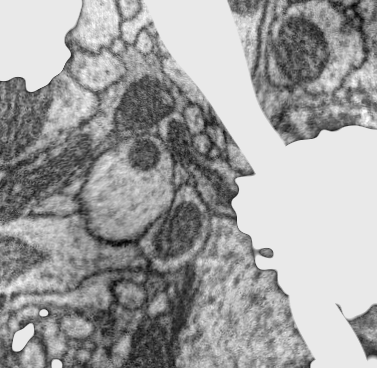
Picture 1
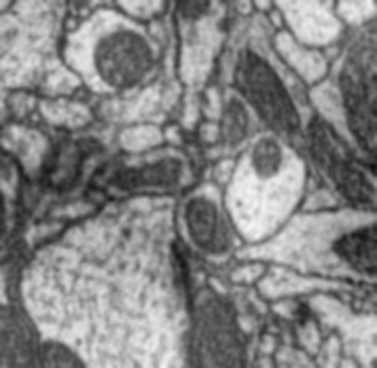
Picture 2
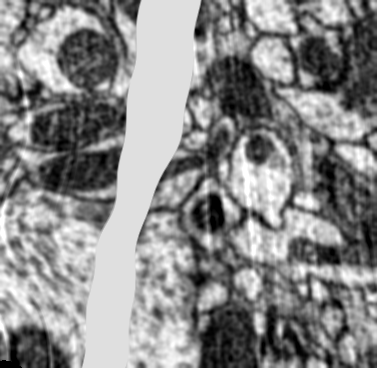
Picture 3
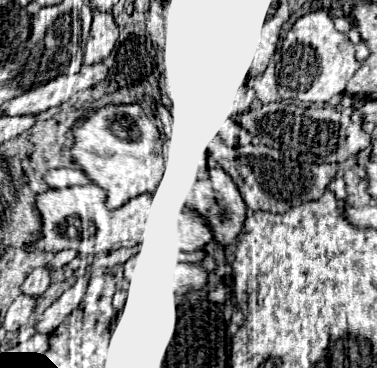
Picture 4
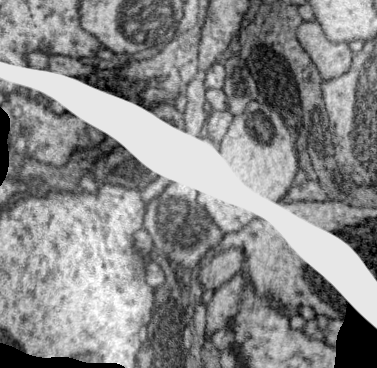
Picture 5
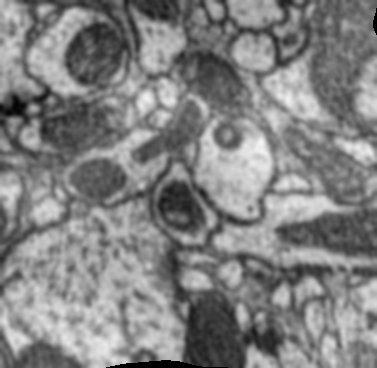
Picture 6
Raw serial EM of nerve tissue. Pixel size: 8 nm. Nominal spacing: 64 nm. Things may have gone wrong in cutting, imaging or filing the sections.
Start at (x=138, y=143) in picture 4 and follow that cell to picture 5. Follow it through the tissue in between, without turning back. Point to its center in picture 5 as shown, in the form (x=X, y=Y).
(x=258, y=158)

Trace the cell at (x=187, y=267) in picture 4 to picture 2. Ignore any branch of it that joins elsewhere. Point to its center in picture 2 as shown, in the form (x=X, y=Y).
(x=248, y=274)

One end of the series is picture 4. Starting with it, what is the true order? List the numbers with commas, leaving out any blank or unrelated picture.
4, 3, 6, 1, 2, 5

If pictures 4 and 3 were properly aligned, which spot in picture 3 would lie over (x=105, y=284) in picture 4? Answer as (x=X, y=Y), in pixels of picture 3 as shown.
(x=272, y=304)

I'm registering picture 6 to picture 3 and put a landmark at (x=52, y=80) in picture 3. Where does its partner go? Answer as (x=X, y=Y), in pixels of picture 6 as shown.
(x=60, y=82)

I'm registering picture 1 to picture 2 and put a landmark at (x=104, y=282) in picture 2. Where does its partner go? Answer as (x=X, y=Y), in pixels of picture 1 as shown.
(x=263, y=299)

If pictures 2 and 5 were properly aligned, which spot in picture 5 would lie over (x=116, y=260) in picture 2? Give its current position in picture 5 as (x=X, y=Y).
(x=80, y=236)

